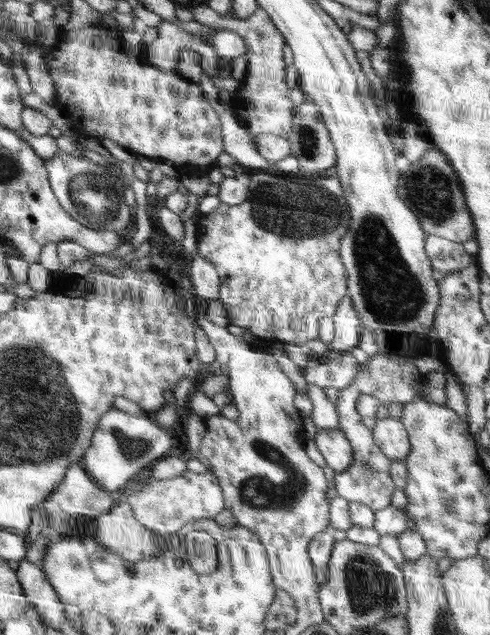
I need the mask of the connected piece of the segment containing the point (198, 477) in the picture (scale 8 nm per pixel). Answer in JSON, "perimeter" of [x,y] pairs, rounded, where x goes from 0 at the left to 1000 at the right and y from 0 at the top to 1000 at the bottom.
{"perimeter":[[[380,740],[371,748],[347,754],[320,756],[302,750],[302,761],[290,764],[286,773],[269,776],[259,791],[265,794],[276,816],[308,833],[316,843],[339,847],[380,835],[400,819],[437,817],[449,805],[457,805],[455,776],[429,742],[406,746]]]}

